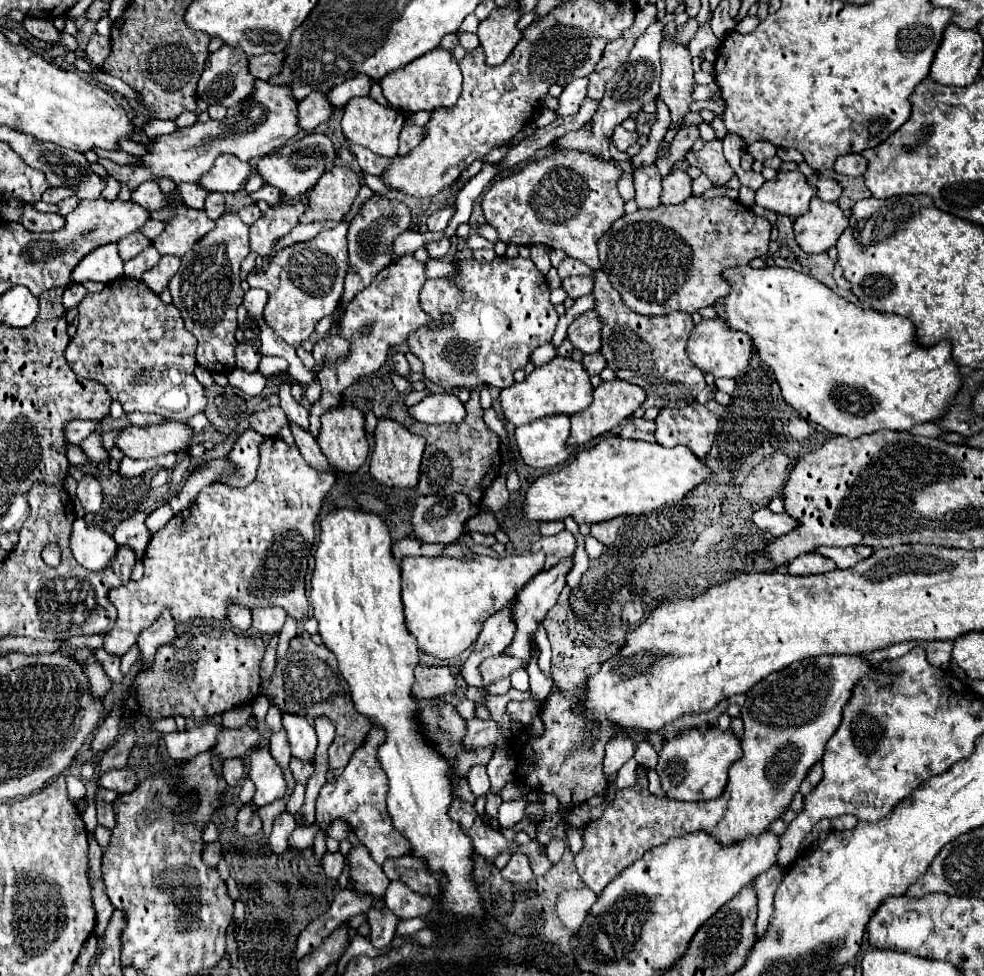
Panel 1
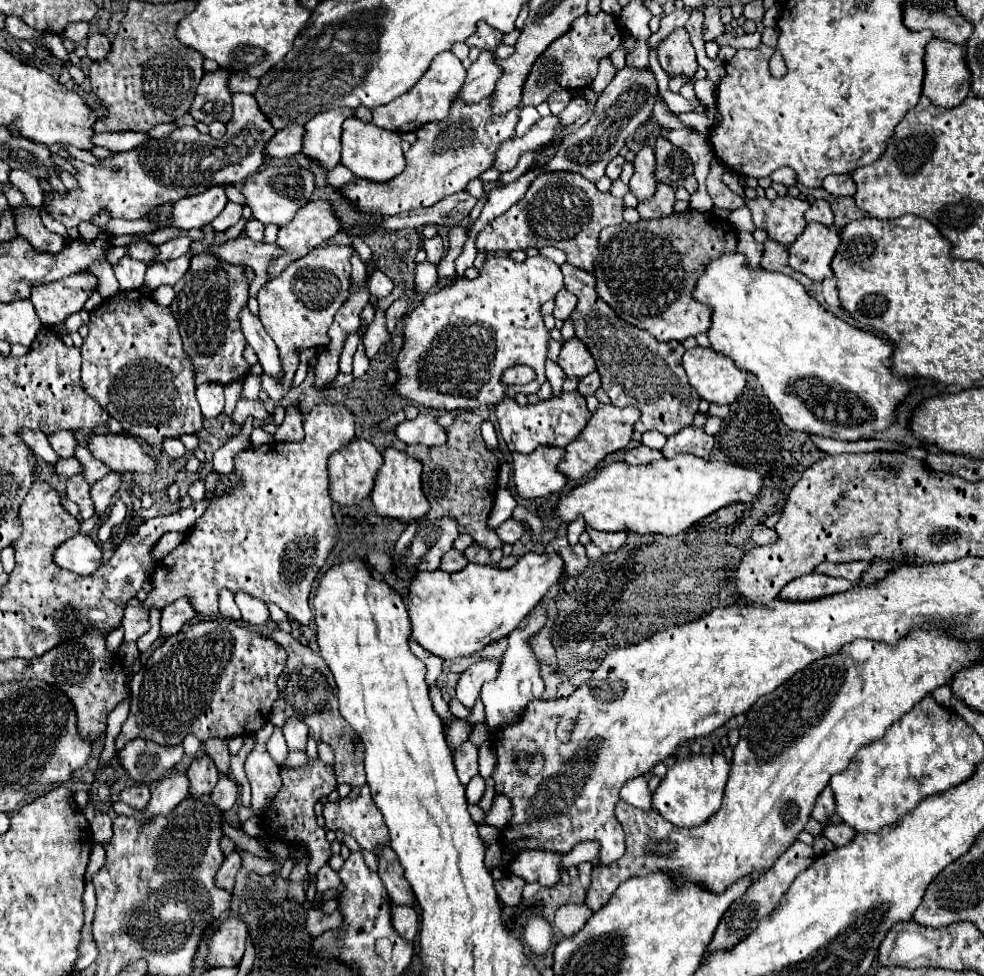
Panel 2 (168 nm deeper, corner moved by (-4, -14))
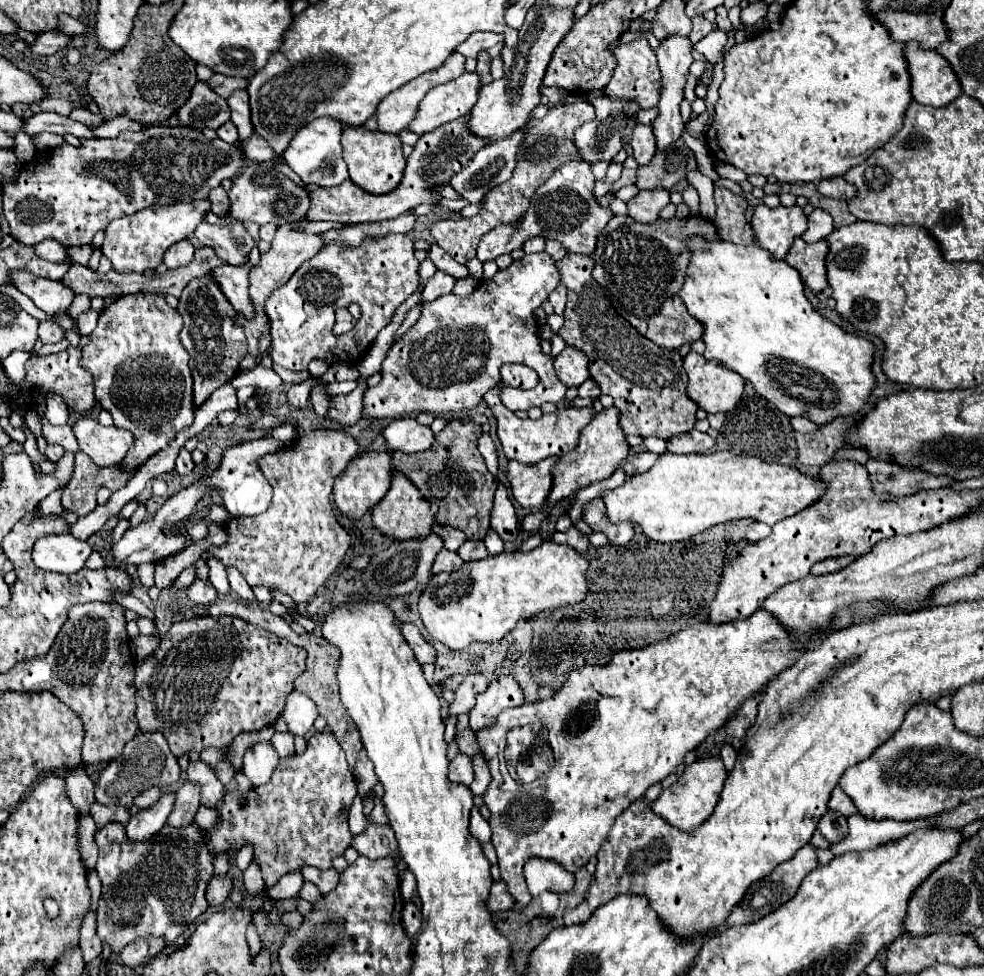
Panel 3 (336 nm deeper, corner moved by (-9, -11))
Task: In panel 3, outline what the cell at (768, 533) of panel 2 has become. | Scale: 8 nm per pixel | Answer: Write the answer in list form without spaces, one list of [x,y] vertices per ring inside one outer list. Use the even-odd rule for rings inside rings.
[[[751,523],[745,537],[753,543],[753,541],[759,541],[759,539],[765,539],[769,533],[771,533],[769,525],[765,525],[765,523]]]

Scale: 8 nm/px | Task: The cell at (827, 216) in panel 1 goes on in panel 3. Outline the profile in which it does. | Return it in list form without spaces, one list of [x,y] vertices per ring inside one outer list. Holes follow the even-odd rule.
[[[797,237],[785,261],[801,273],[803,281],[815,293],[819,293],[827,287],[827,269],[825,269],[827,253],[829,253],[829,243],[825,239],[807,243],[801,237]]]

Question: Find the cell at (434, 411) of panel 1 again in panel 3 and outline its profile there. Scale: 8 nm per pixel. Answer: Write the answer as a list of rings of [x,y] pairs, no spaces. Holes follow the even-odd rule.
[[[401,417],[391,421],[383,429],[385,441],[393,451],[405,451],[405,453],[419,453],[427,451],[435,443],[435,435],[431,427],[419,425],[413,417]]]

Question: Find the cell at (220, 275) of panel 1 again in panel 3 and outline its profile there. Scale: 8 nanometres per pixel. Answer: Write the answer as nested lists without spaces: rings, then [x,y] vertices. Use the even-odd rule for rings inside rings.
[[[211,275],[189,281],[179,297],[177,311],[185,321],[181,329],[181,343],[191,355],[189,367],[195,381],[193,401],[199,407],[217,387],[229,383],[239,373],[239,363],[247,355],[247,339],[243,327],[237,323],[237,311]]]

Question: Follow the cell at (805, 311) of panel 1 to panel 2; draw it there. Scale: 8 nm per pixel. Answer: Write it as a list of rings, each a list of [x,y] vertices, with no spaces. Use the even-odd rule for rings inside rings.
[[[740,252],[724,254],[704,266],[692,290],[692,298],[712,308],[712,326],[708,330],[710,348],[732,358],[740,370],[758,378],[764,396],[774,404],[790,430],[822,434],[834,440],[862,440],[876,430],[888,428],[894,420],[896,404],[914,390],[908,378],[900,378],[888,368],[894,350],[892,342],[858,330],[826,312],[794,278],[764,268],[750,270],[748,258]]]

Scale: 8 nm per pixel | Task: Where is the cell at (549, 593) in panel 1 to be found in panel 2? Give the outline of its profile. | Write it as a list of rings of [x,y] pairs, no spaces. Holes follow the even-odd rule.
[[[540,604],[536,610],[534,610],[534,616],[530,618],[528,626],[524,630],[514,630],[510,636],[508,636],[508,650],[506,654],[502,656],[502,662],[500,662],[500,670],[498,670],[498,676],[496,680],[492,682],[486,682],[482,686],[482,694],[480,694],[480,700],[484,702],[484,716],[486,716],[486,724],[490,726],[492,732],[498,732],[502,730],[504,726],[508,726],[510,722],[518,720],[520,718],[520,712],[524,710],[524,706],[532,700],[538,700],[544,692],[544,682],[540,678],[540,668],[538,668],[538,660],[536,656],[532,654],[532,648],[526,644],[542,626],[546,624],[546,610],[544,606]]]

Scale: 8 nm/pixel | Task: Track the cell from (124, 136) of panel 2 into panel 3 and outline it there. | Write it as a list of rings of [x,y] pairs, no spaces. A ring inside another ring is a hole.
[[[37,113],[37,115],[33,115],[31,119],[25,121],[25,131],[29,135],[49,131],[49,133],[57,133],[57,135],[71,133],[79,139],[97,139],[95,133],[89,127],[85,127],[83,123],[71,121],[69,117],[63,117],[63,115],[57,115],[57,113]]]

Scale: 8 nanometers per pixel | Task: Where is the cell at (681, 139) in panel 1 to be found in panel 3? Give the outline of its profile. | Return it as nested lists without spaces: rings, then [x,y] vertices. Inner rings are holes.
[[[677,139],[669,149],[657,151],[649,167],[637,169],[639,189],[673,189],[677,187],[689,171],[699,171],[693,151],[683,139]]]

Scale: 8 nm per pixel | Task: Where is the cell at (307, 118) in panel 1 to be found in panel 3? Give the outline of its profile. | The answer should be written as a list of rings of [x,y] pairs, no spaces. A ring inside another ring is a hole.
[[[251,135],[249,139],[245,139],[243,149],[245,149],[245,159],[249,159],[249,161],[263,163],[263,161],[277,161],[279,159],[279,155],[271,149],[269,141],[263,139],[261,135]]]

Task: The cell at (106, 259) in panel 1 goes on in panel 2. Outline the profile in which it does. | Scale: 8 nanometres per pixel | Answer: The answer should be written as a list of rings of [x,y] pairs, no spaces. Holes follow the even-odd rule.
[[[92,272],[74,274],[60,282],[34,286],[30,302],[34,304],[40,322],[44,326],[52,326],[64,322],[68,314],[82,310],[90,296],[90,288],[96,288],[96,276]]]

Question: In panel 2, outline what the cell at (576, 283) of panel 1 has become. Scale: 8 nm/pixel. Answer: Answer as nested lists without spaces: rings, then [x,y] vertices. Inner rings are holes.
[[[566,288],[560,290],[554,298],[554,318],[560,318],[560,320],[568,320],[568,316],[572,314],[572,310],[576,308],[576,296],[572,296]]]

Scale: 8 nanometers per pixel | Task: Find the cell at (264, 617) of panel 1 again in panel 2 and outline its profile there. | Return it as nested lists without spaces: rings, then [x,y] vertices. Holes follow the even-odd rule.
[[[236,592],[236,594],[234,594],[234,600],[236,600],[236,604],[238,604],[240,612],[242,612],[242,620],[244,620],[244,622],[248,622],[248,624],[252,624],[252,626],[268,624],[270,614],[268,614],[268,610],[266,610],[266,606],[264,606],[262,600],[252,598],[252,596],[246,594],[246,592]]]

